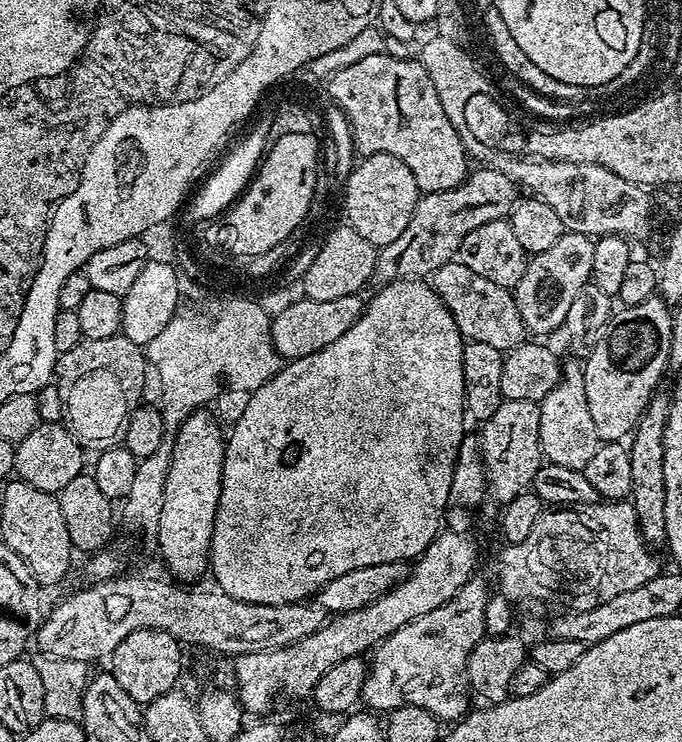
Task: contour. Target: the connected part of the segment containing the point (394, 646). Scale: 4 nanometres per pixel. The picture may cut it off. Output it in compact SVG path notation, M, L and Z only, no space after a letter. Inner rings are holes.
M480 578L468 580L450 602L438 606L438 610L430 610L430 614L422 614L422 618L414 618L414 622L394 630L394 634L371 649L363 703L376 714L416 706L440 722L456 722L467 716L470 711L468 659L474 646L485 639L484 615L489 597L490 589Z

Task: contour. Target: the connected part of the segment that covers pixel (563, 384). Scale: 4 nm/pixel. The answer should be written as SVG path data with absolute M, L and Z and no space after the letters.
M579 363L563 365L558 386L546 394L546 398L538 401L540 406L540 451L543 459L549 464L570 466L583 469L590 458L594 458L594 450L602 441L598 438L598 430L594 430L594 418L590 418L590 406L586 403L586 378L584 369Z

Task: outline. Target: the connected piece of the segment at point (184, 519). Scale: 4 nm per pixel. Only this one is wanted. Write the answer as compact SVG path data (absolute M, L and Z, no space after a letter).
M193 410L182 422L180 428L175 429L174 436L180 441L172 448L172 461L168 464L168 473L162 476L162 491L158 496L158 515L156 518L156 543L155 547L160 548L160 556L164 559L164 564L168 567L167 575L175 578L180 582L192 582L188 580L196 580L200 575L207 573L210 568L210 557L212 555L212 535L214 534L214 518L218 510L218 498L222 494L222 478L224 477L224 446L226 443L225 429L220 429L220 424L214 417L208 413L208 410Z

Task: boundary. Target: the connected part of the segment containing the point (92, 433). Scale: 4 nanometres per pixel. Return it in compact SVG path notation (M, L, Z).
M123 334L97 340L82 339L78 342L78 346L74 346L74 350L59 353L56 357L54 382L58 386L58 394L62 394L64 420L72 435L85 445L119 445L126 434L130 414L145 399L144 375L147 372L149 375L150 365L146 359L145 349L139 344L130 342L130 338L126 338Z

